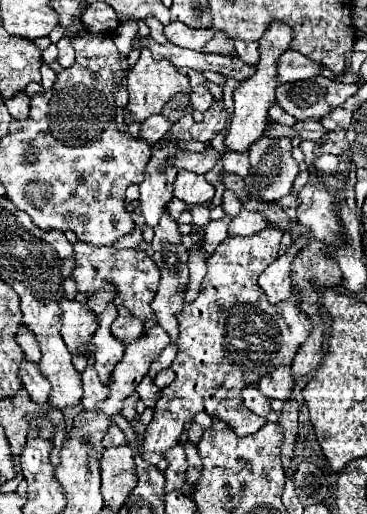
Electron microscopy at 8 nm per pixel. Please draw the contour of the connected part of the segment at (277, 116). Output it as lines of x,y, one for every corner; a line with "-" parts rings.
274,103
270,110
271,113
268,113
269,119
277,123
292,127
297,121
294,117
286,113
277,103

